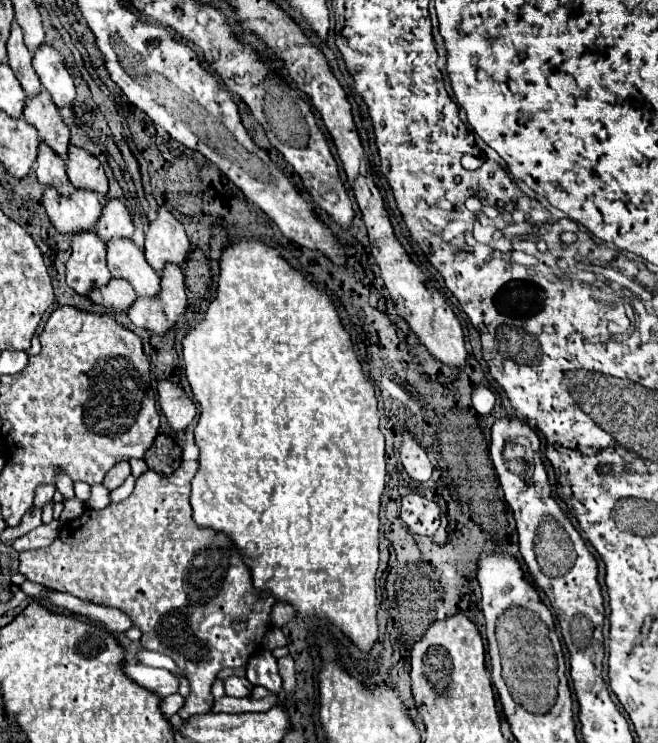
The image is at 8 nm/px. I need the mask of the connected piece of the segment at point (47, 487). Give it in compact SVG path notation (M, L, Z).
M42 484L42 486L38 486L38 488L36 488L36 496L34 496L34 506L42 510L46 504L52 502L54 492L56 492L56 488L54 488L52 484Z

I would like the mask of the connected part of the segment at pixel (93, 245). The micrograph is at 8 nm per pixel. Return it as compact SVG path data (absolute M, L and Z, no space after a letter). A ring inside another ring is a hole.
M82 232L72 238L72 256L66 262L66 282L80 296L88 296L90 288L102 288L110 282L106 268L106 244L96 232Z

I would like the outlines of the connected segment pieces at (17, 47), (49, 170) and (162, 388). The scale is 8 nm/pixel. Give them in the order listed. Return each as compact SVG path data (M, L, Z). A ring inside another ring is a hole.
M16 22L12 24L12 34L8 38L8 62L16 74L22 90L26 92L26 96L34 96L34 94L42 92L42 84L32 68L32 54L24 46L22 30Z
M40 142L40 148L38 148L36 176L42 188L56 188L60 196L70 196L72 184L66 176L64 162L54 152L50 152L50 148L44 142Z
M168 380L158 384L158 402L162 414L166 416L168 424L176 434L184 432L196 416L194 402L184 394L184 390L178 384L172 384Z

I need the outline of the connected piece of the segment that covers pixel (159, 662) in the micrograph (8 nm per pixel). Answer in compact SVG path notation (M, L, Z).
M138 650L138 662L146 664L146 666L158 666L158 668L166 668L170 672L176 672L176 674L182 674L180 668L174 664L174 660L166 654L160 654L160 652L150 652L150 650Z

